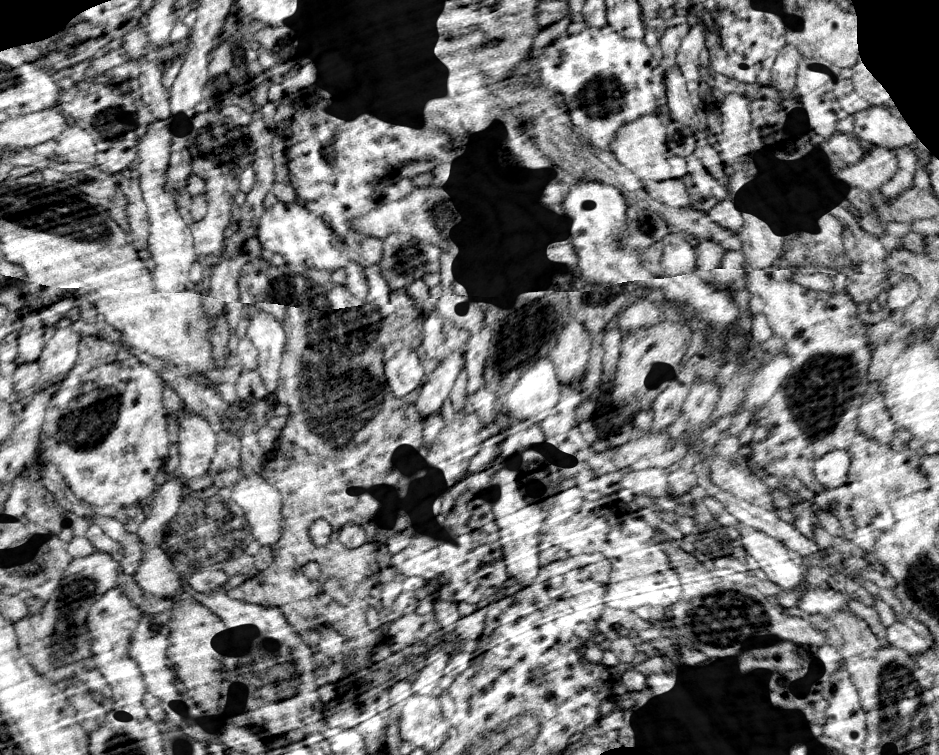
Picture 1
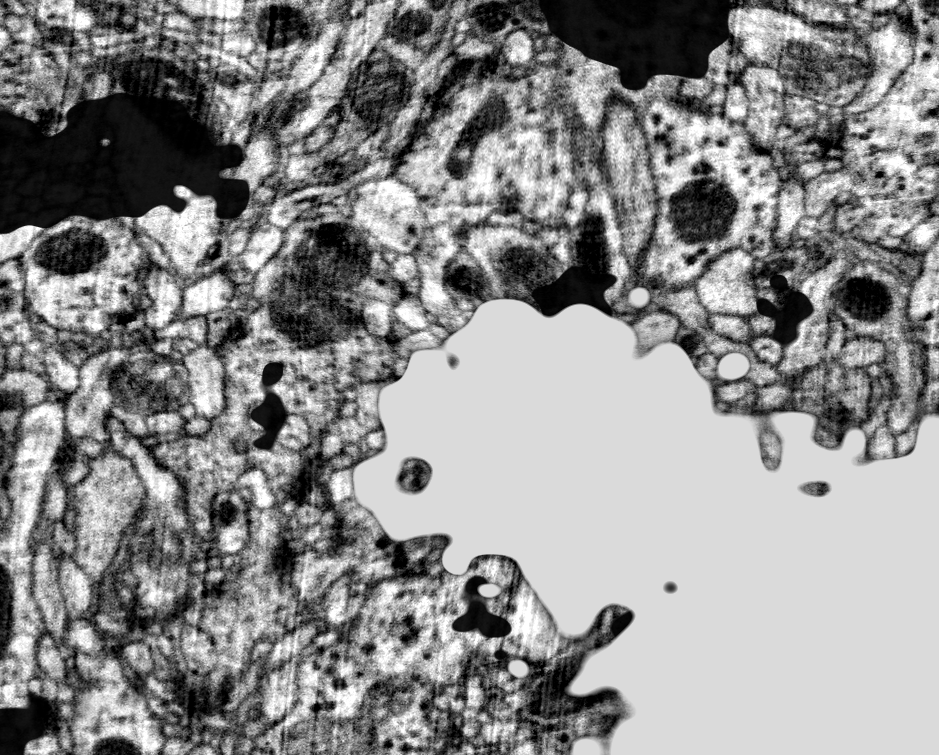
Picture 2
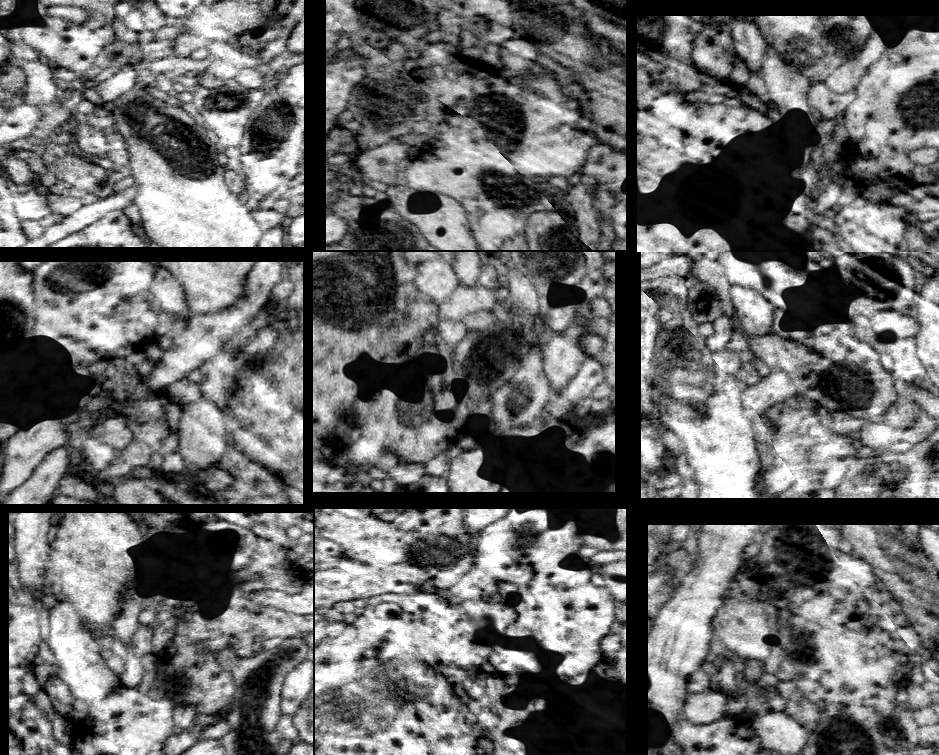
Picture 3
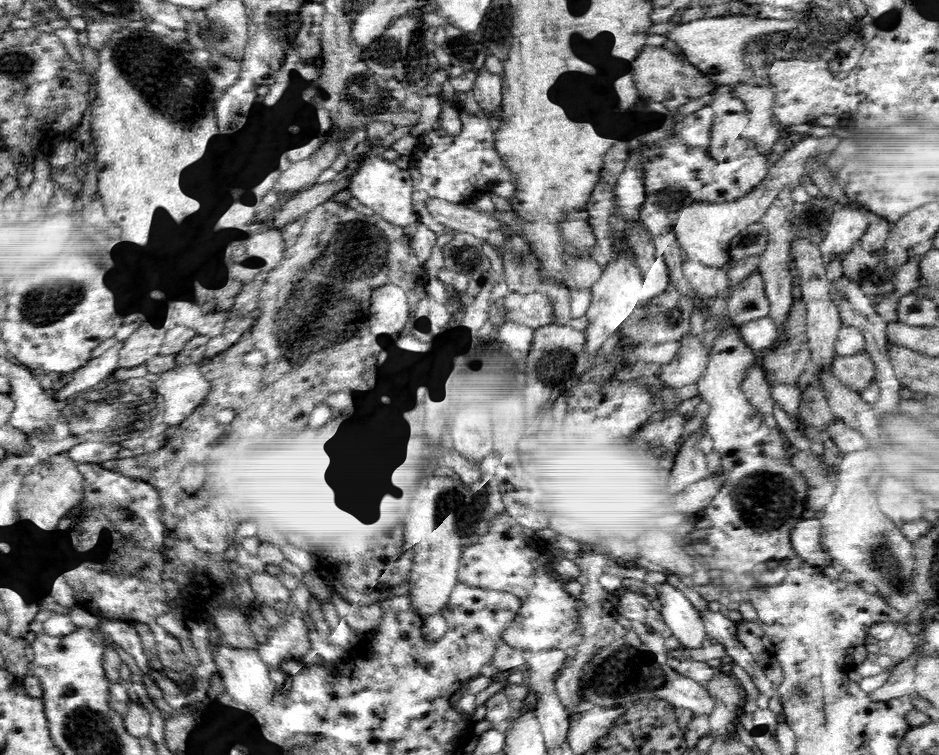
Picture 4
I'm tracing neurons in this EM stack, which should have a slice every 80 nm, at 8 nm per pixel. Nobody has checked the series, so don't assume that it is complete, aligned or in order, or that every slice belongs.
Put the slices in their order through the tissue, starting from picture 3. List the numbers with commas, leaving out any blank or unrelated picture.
3, 2, 1, 4

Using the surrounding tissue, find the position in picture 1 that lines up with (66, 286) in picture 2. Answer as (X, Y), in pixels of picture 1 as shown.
(93, 456)

